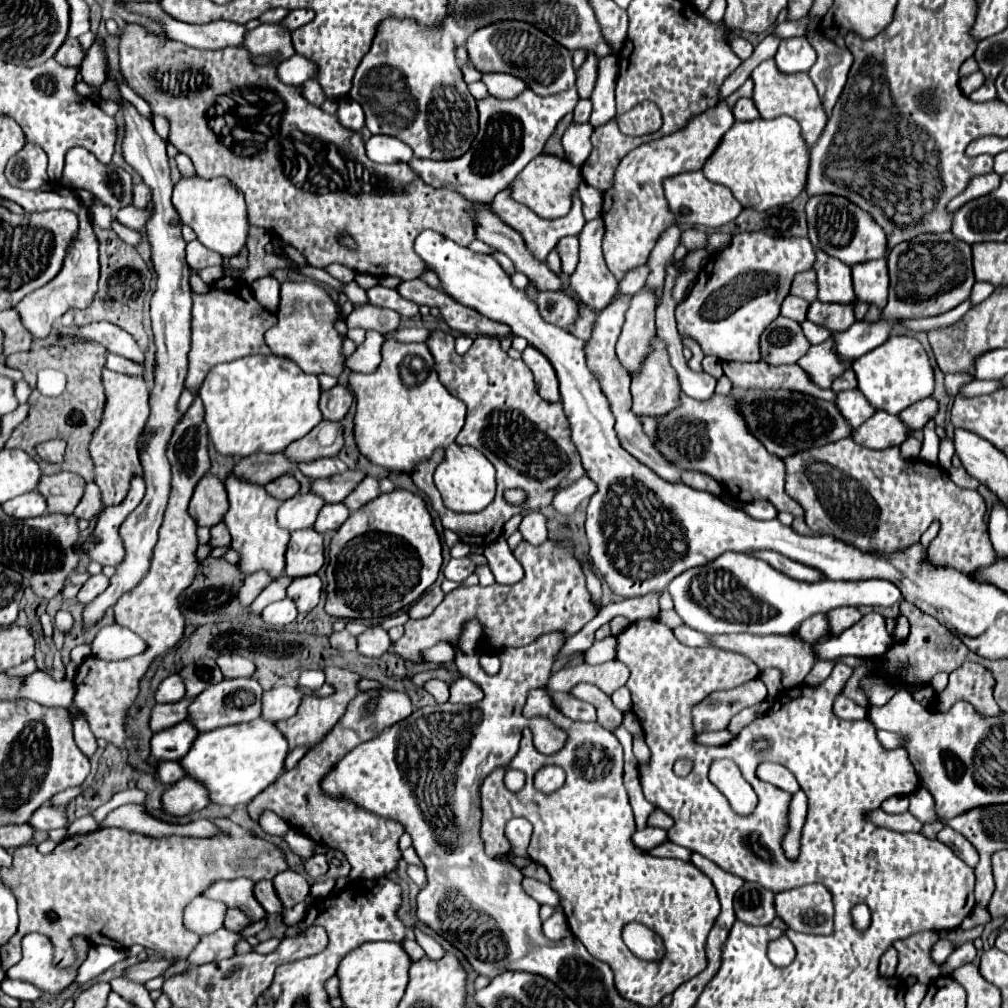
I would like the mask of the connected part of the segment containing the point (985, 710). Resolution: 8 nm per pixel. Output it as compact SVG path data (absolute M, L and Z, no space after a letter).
M971 661L952 671L944 691L936 695L936 707L931 711L946 712L959 700L972 703L982 715L1000 715L1000 709L992 697L994 679L992 673Z

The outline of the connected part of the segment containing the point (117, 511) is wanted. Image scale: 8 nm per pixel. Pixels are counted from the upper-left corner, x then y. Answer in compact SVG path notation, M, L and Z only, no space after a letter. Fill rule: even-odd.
M132 477L130 491L124 497L124 501L100 511L92 539L82 543L82 547L80 547L82 553L86 553L92 561L98 561L100 565L116 567L116 563L120 563L124 557L124 555L118 555L118 539L120 539L118 527L138 507L140 499L144 497L144 491L146 491L144 479Z

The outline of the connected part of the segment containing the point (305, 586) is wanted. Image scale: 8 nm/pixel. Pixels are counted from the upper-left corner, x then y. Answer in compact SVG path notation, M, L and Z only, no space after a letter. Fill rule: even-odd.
M306 575L306 577L298 577L288 585L286 597L292 599L296 603L296 609L300 613L308 613L316 607L316 603L320 601L320 589L322 589L322 581L318 575Z

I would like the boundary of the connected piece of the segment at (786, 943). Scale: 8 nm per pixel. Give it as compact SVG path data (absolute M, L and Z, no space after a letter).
M783 935L783 941L779 941L779 949L768 949L767 955L777 967L786 967L794 960L796 951L791 941Z

